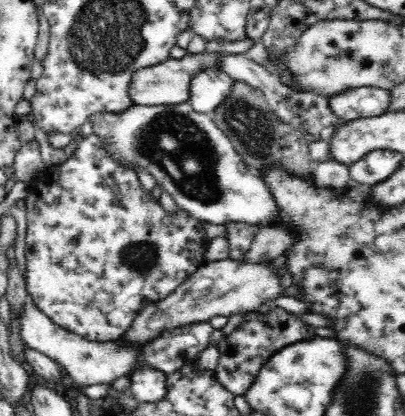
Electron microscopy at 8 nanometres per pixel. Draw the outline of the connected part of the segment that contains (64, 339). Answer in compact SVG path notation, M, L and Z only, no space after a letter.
M31 299L25 300L16 313L18 319L18 332L20 339L29 347L44 353L55 360L59 368L77 382L79 387L91 385L112 384L123 376L132 374L136 366L139 366L143 357L145 344L133 344L119 338L110 342L89 341L76 333L67 332L66 329L55 325L50 317L47 317Z

